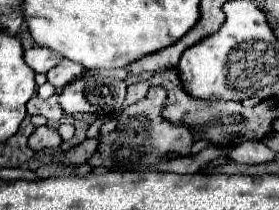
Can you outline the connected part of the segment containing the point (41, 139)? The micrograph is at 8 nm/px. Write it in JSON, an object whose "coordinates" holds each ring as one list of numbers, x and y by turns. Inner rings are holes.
{"coordinates":[[41,126,29,136,29,148,31,150,43,150,43,148,55,148,61,144,61,136,55,128]]}

